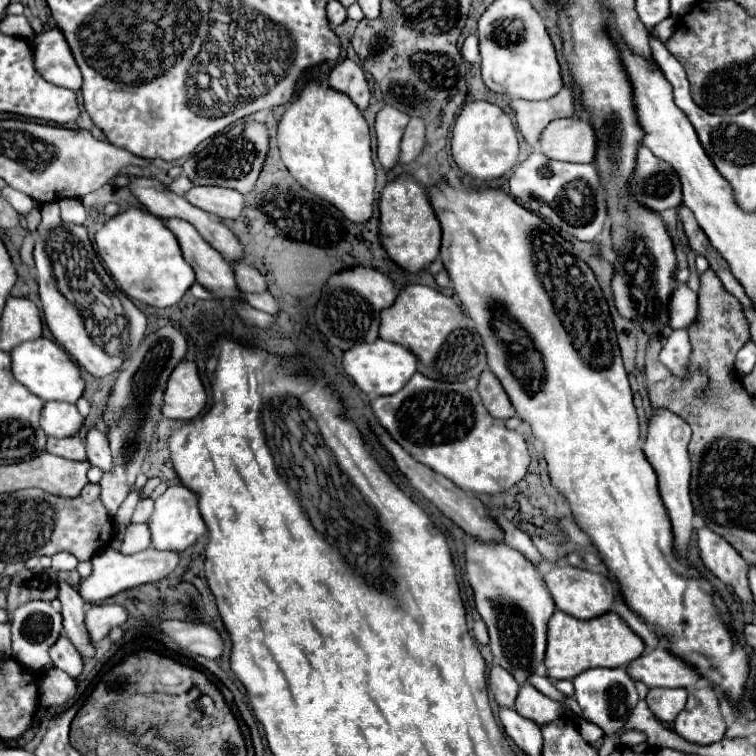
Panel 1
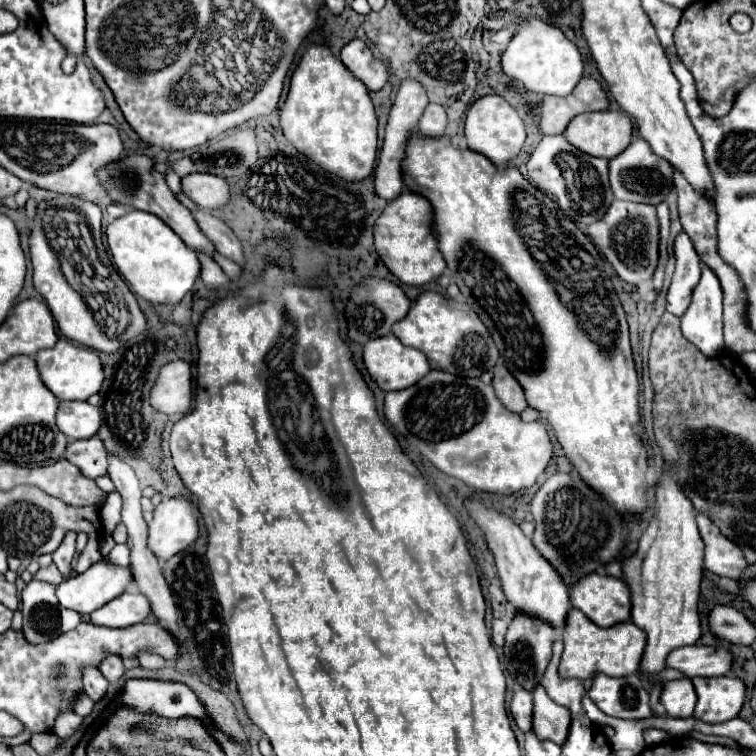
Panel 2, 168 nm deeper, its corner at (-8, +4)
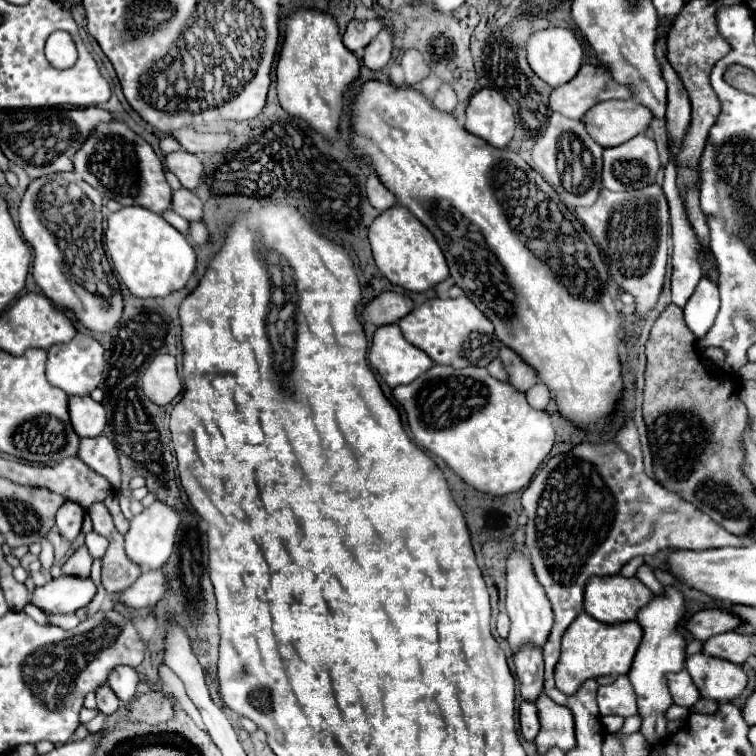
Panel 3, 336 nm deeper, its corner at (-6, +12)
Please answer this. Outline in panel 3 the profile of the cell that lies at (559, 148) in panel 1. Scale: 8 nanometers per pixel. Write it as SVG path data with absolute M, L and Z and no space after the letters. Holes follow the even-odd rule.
M637 100L599 102L583 118L591 138L603 148L619 146L635 138L649 128L651 120L651 110Z

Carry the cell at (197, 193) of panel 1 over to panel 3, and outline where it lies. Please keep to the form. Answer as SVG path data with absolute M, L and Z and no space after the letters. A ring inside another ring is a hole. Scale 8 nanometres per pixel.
M177 150L165 156L165 166L179 178L179 182L183 184L183 188L187 190L195 190L201 174L203 174L203 164L199 160L199 156L189 154L185 150Z

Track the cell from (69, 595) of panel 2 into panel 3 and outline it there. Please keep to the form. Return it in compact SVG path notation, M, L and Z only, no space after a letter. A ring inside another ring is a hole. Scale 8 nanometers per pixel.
M59 576L47 582L41 588L35 588L31 594L31 604L49 614L71 614L87 606L97 588L91 578Z

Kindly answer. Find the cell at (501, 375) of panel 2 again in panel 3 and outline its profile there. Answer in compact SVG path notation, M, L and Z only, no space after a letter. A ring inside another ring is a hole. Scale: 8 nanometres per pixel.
M503 346L499 352L499 358L503 360L507 372L509 372L509 382L511 386L515 386L521 392L527 392L533 384L537 384L537 372L511 348Z

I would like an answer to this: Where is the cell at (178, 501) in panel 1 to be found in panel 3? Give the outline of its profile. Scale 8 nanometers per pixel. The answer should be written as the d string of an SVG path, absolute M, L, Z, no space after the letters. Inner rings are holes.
M153 502L149 508L145 508L141 514L137 514L131 520L131 528L125 534L125 554L127 554L127 558L131 562L135 562L137 566L141 566L143 570L161 568L173 552L177 528L179 528L179 514L173 508L165 506L163 502Z

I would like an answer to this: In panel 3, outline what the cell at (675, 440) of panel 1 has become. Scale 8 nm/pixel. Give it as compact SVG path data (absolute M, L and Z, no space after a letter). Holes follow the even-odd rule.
M665 588L665 596L655 596L645 608L639 610L637 622L643 628L643 640L635 654L631 672L627 674L635 690L638 714L641 716L641 736L649 744L659 744L667 736L665 712L673 704L665 674L685 668L685 636L679 624L685 620L685 600L675 588Z

